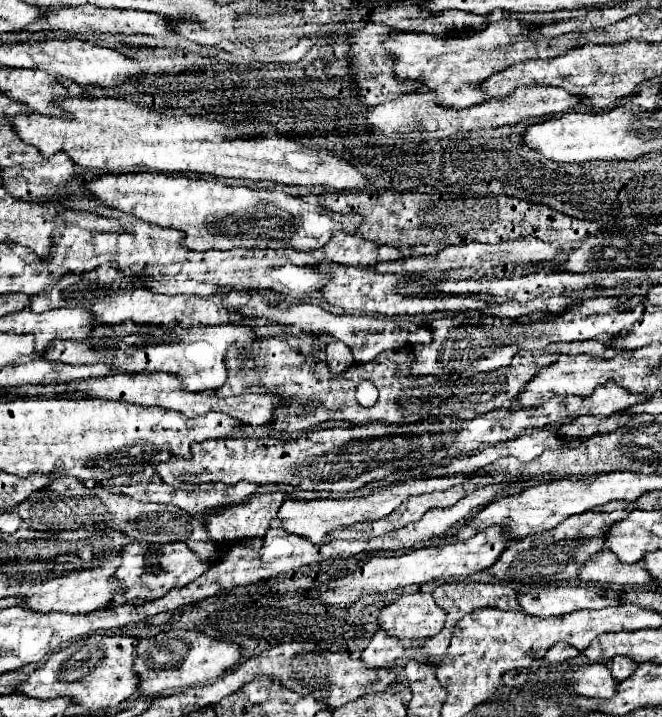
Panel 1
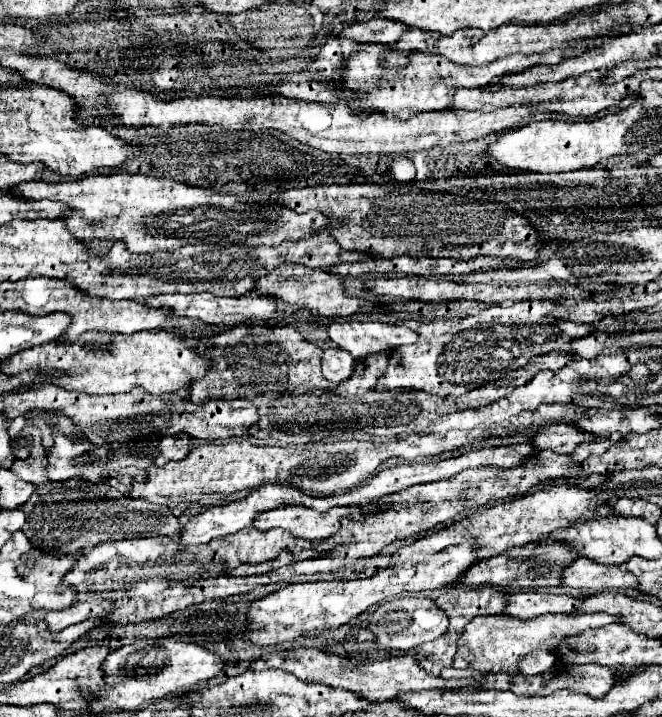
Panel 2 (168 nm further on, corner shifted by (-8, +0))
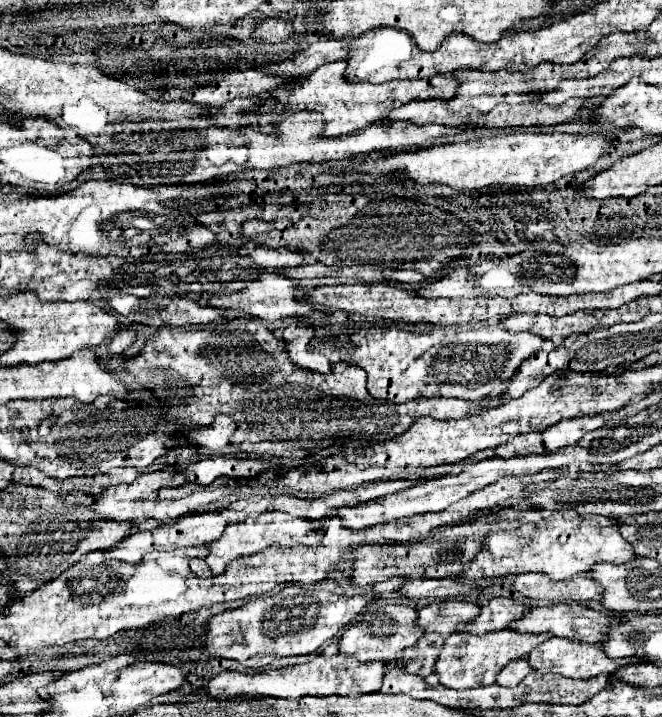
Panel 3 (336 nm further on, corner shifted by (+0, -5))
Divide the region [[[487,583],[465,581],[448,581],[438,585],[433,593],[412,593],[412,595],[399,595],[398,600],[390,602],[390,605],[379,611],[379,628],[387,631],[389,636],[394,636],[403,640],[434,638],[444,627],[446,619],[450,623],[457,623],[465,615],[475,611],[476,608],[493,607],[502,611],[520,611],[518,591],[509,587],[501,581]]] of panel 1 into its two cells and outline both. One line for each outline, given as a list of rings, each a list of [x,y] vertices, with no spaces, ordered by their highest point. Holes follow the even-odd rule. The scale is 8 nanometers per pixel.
[[[448,581],[438,585],[433,592],[436,603],[446,611],[446,619],[457,623],[476,608],[493,607],[502,611],[520,611],[518,591],[501,581],[487,583]]]
[[[433,593],[399,595],[398,600],[379,611],[379,628],[403,640],[434,638],[444,627],[446,611],[434,600]]]

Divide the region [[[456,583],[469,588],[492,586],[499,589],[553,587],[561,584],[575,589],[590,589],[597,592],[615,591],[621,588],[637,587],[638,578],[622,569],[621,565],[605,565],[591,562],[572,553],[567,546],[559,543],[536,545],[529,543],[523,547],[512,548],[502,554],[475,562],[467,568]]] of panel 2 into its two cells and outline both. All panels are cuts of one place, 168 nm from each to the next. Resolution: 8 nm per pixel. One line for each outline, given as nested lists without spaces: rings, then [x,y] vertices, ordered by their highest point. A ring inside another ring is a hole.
[[[529,543],[523,547],[512,548],[502,554],[475,562],[467,568],[456,583],[469,588],[480,586],[492,586],[499,589],[508,588],[535,588],[553,587],[560,584],[560,573],[567,564],[577,559],[577,554],[572,553],[567,546],[559,543],[549,543],[548,545],[536,545]]]
[[[577,556],[560,573],[560,584],[575,589],[597,592],[637,587],[638,578],[622,569],[621,565],[605,565]]]

